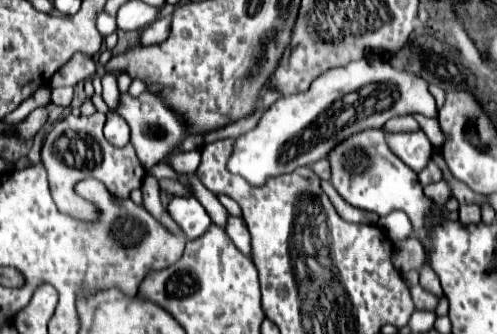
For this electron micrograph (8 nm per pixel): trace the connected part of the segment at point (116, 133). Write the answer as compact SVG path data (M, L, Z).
M107 112L107 122L105 122L105 138L113 144L113 146L127 146L129 138L131 138L131 128L125 122L125 118L121 118L117 112Z

